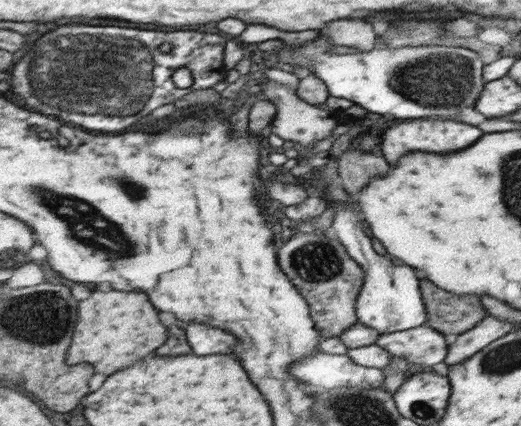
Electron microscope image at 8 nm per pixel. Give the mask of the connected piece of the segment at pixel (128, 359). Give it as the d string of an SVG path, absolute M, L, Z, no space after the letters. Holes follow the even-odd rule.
M92 292L88 300L80 302L78 324L72 336L72 346L68 348L66 364L74 366L76 362L88 362L96 368L96 374L110 376L122 368L134 366L138 360L154 352L168 338L166 326L160 324L158 310L148 302L146 294L132 292ZM94 326L102 326L102 338L94 338Z

